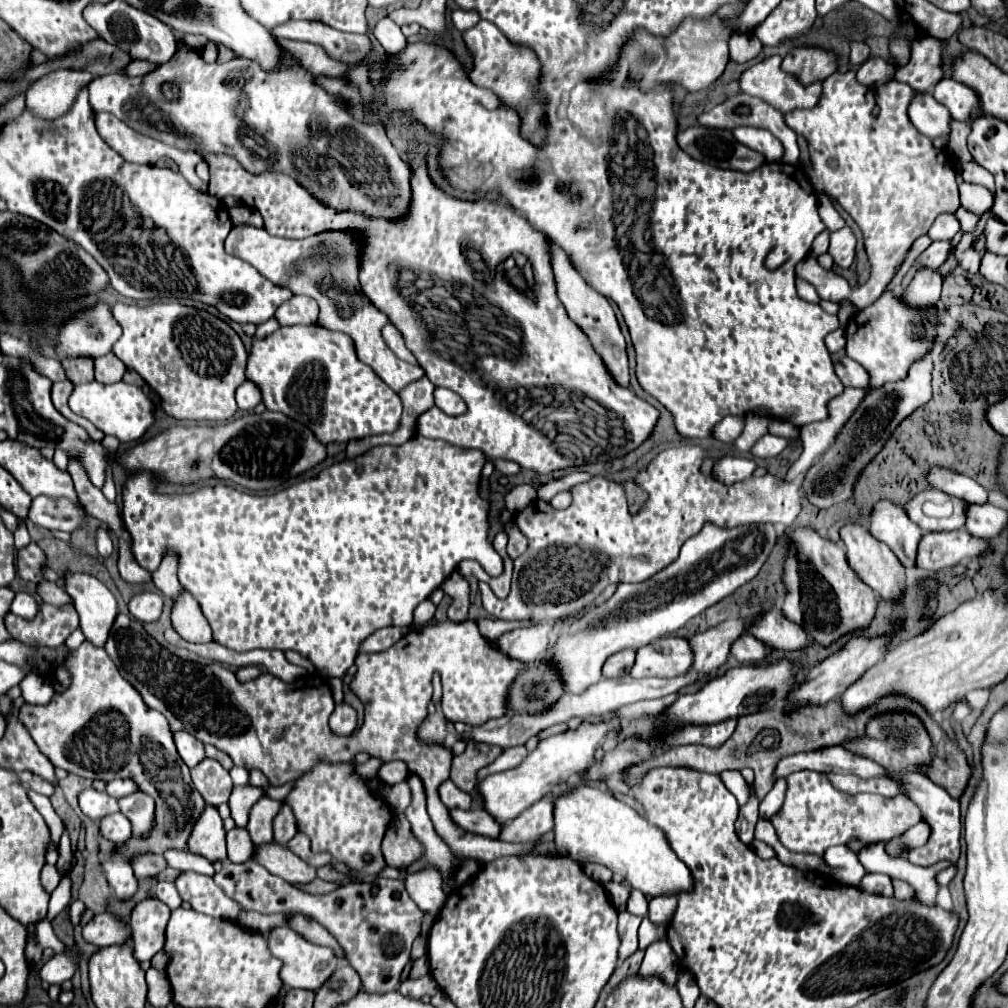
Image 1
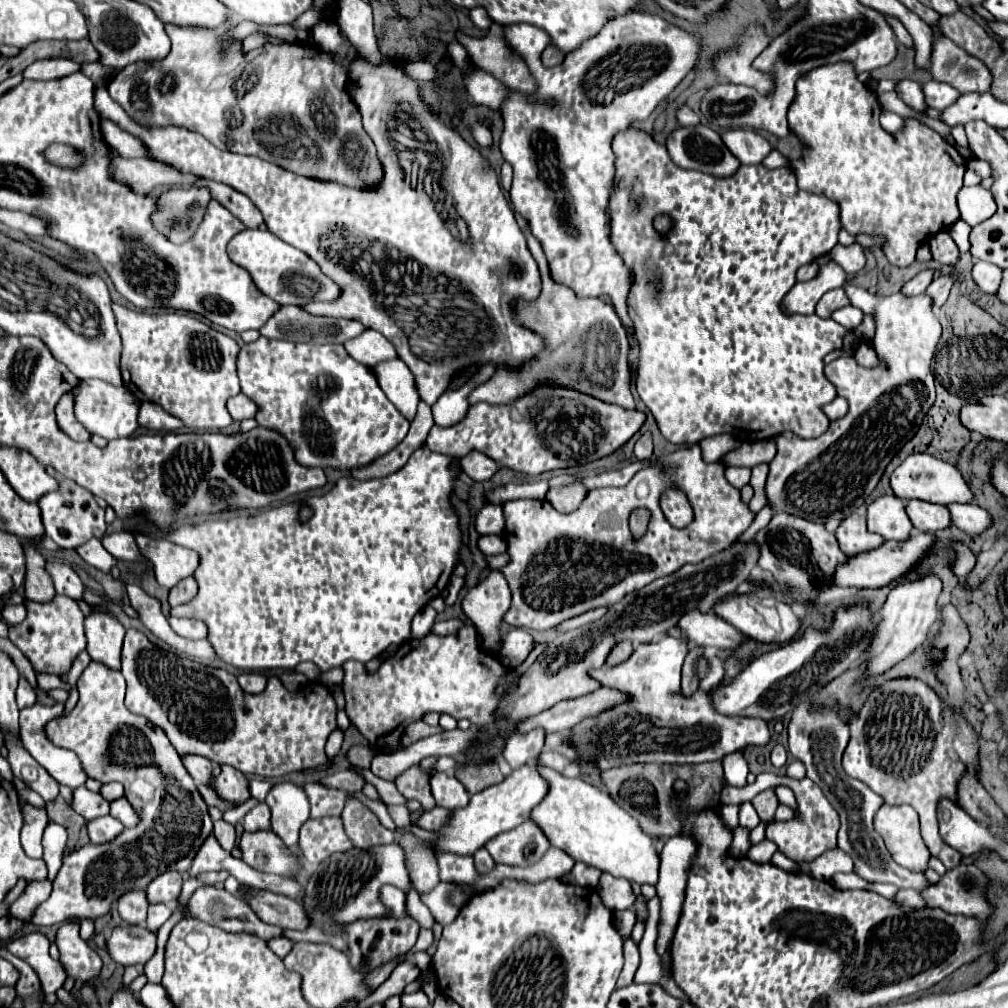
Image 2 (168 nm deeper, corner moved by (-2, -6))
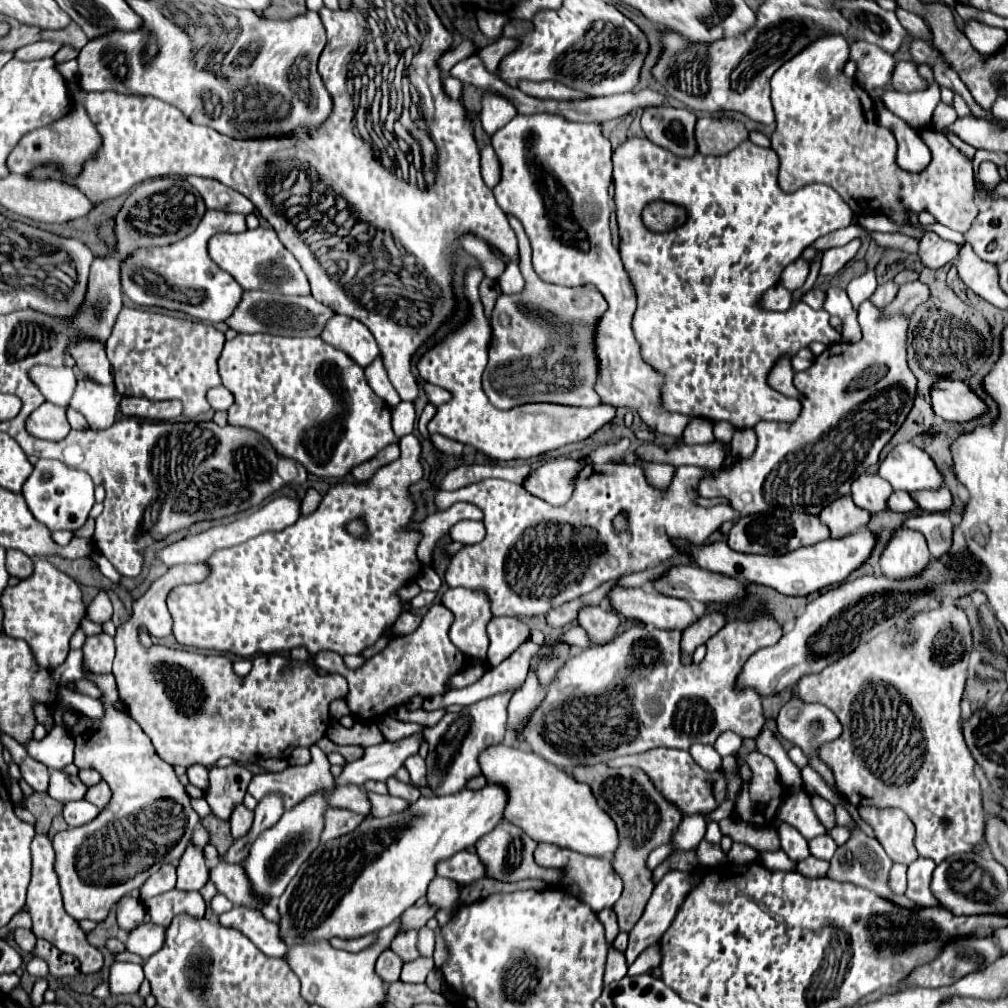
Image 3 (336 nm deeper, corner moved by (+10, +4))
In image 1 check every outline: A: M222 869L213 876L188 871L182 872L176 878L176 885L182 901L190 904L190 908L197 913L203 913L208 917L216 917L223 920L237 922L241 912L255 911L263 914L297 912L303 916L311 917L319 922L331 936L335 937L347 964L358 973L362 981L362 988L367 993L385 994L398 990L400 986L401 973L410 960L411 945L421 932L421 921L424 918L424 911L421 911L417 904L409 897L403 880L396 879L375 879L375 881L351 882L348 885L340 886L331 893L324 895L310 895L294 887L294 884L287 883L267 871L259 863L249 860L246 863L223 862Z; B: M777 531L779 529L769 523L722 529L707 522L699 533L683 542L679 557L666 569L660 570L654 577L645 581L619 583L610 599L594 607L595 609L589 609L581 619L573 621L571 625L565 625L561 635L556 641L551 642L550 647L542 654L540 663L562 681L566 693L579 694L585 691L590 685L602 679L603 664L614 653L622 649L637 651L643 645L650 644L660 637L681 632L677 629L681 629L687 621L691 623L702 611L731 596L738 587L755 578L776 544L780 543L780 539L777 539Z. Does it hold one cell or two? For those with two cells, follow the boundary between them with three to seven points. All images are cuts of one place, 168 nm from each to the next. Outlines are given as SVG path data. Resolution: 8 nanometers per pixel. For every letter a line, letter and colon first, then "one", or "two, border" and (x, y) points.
A: two, border (213, 876), (213, 880), (244, 909)
B: one

